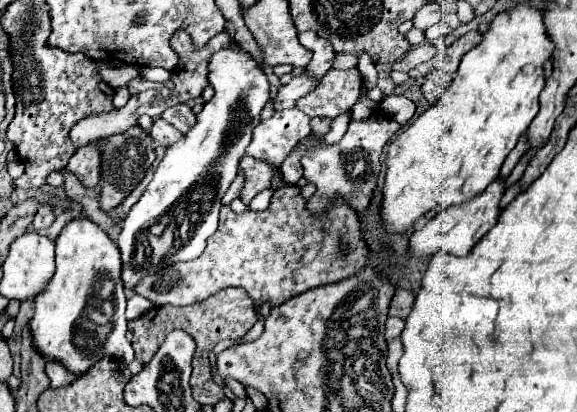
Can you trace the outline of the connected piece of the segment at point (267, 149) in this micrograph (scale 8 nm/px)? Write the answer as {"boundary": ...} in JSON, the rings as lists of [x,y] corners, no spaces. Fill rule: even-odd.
{"boundary":[[[298,108],[274,112],[272,118],[260,122],[254,130],[252,142],[246,148],[248,156],[272,162],[276,168],[288,152],[310,134],[310,116]]]}

